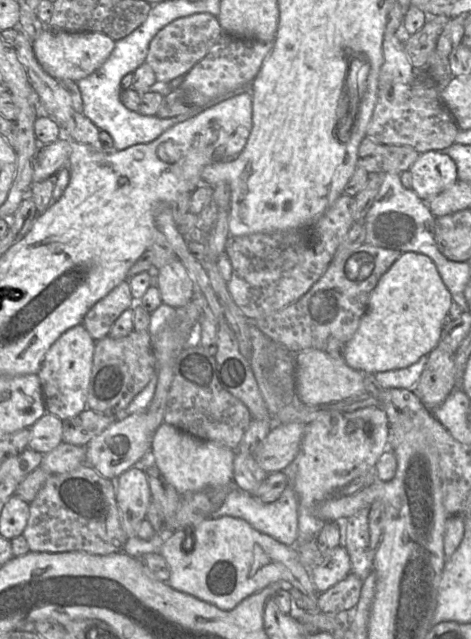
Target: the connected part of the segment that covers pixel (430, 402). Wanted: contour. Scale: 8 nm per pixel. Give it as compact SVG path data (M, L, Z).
M436 347L428 354L422 374L411 390L423 405L432 410L440 406L454 389L454 355Z

